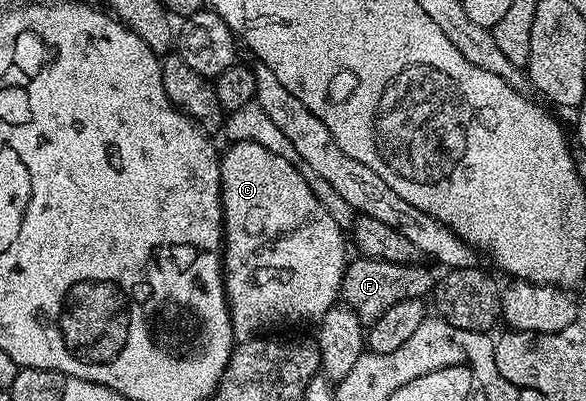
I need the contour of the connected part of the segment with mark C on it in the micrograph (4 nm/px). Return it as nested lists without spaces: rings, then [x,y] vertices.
[[[234,141],[229,145],[230,149],[220,154],[221,159],[221,216],[225,219],[225,231],[223,234],[223,272],[225,275],[225,297],[229,301],[229,318],[231,319],[231,327],[233,328],[234,338],[238,342],[250,340],[254,335],[261,335],[264,329],[269,329],[272,325],[281,325],[284,321],[313,321],[312,323],[320,322],[321,316],[326,313],[327,310],[334,308],[338,304],[339,294],[341,292],[341,277],[345,273],[345,266],[347,264],[347,256],[345,257],[345,241],[347,245],[347,237],[341,234],[343,229],[342,222],[334,219],[330,215],[323,203],[316,197],[315,192],[312,191],[312,187],[308,185],[306,174],[302,172],[300,168],[294,162],[281,158],[279,154],[273,154],[267,149],[267,147],[260,146],[259,143],[251,141]]]

